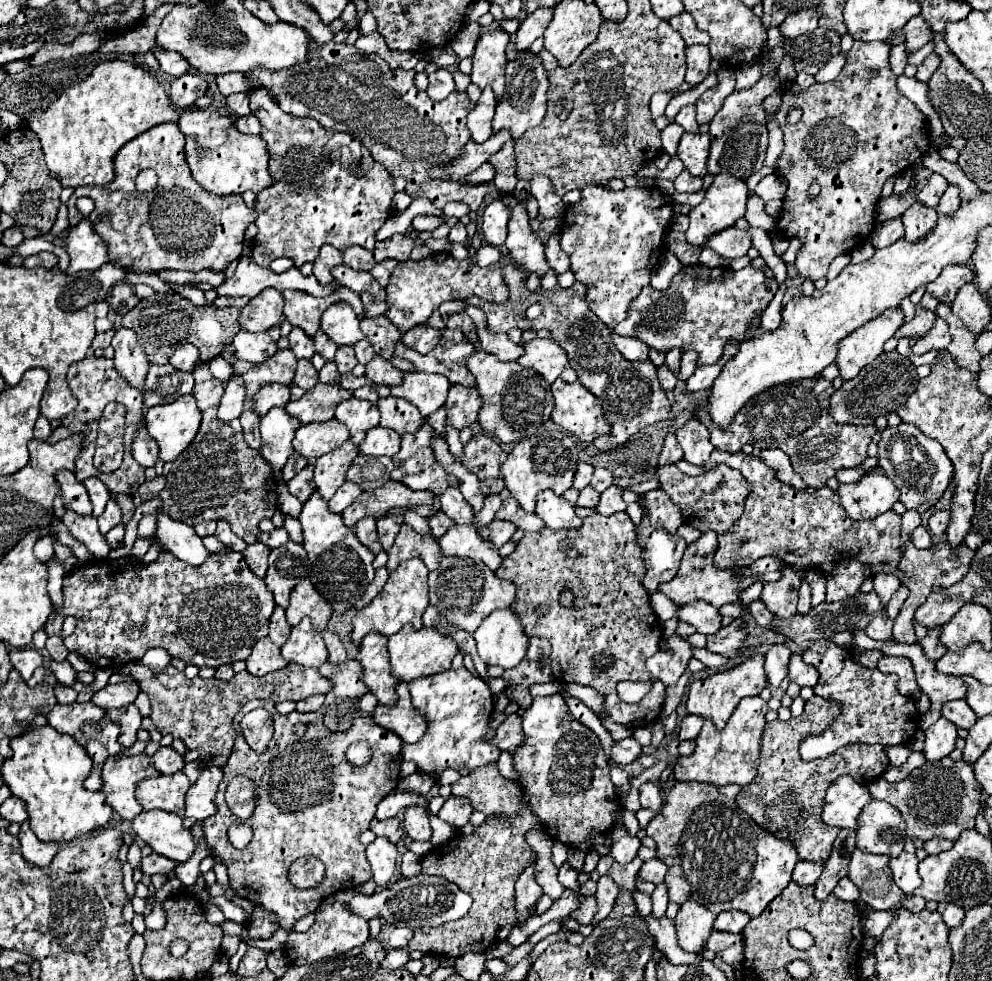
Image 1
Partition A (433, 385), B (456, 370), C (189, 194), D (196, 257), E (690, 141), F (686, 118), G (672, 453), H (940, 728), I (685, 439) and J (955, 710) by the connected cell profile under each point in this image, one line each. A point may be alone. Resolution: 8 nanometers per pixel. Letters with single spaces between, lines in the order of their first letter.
A
B
C D
E
F
G
H
I
J

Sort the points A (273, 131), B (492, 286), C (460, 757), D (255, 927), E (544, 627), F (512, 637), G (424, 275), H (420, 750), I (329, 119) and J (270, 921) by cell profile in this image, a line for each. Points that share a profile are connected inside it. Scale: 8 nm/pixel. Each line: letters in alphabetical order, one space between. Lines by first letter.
A
B G
C H
D J
E
F
I

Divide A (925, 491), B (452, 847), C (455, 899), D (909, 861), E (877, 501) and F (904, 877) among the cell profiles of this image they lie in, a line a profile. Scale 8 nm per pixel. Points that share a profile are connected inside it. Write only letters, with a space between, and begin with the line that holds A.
A
B
C
D F
E

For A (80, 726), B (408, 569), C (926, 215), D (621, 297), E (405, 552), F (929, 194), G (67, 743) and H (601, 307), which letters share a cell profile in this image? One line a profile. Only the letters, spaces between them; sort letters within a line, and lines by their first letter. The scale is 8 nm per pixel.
A
B
C
D H
E
F
G

